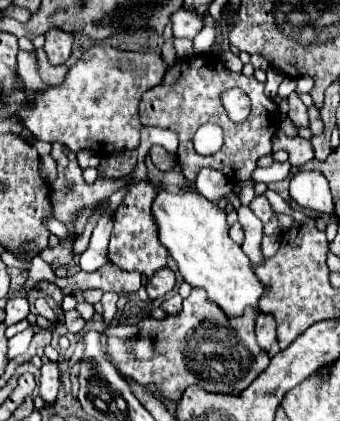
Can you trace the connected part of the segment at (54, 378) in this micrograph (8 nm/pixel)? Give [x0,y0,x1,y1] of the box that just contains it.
[40,361,60,403]

